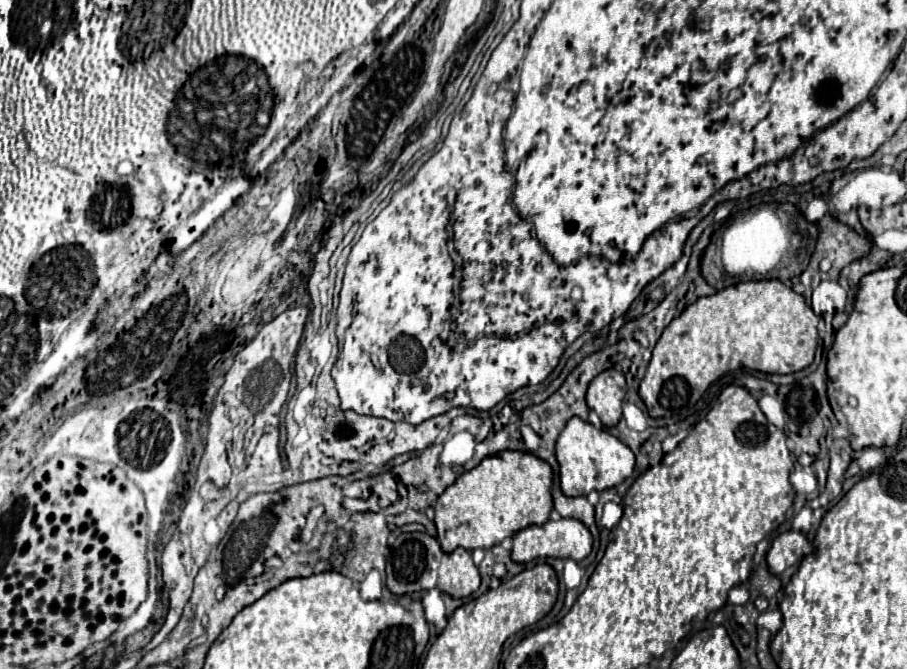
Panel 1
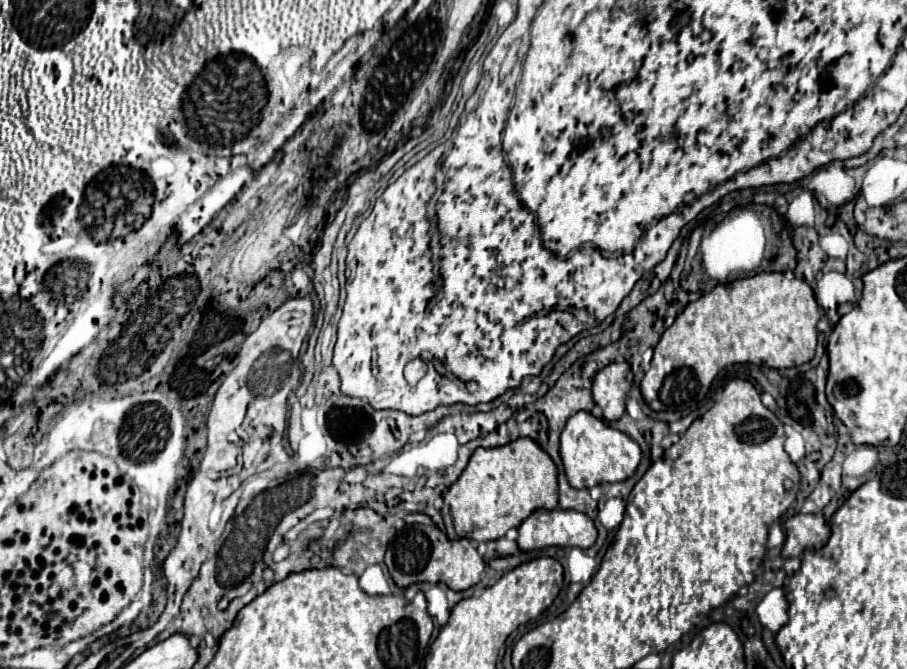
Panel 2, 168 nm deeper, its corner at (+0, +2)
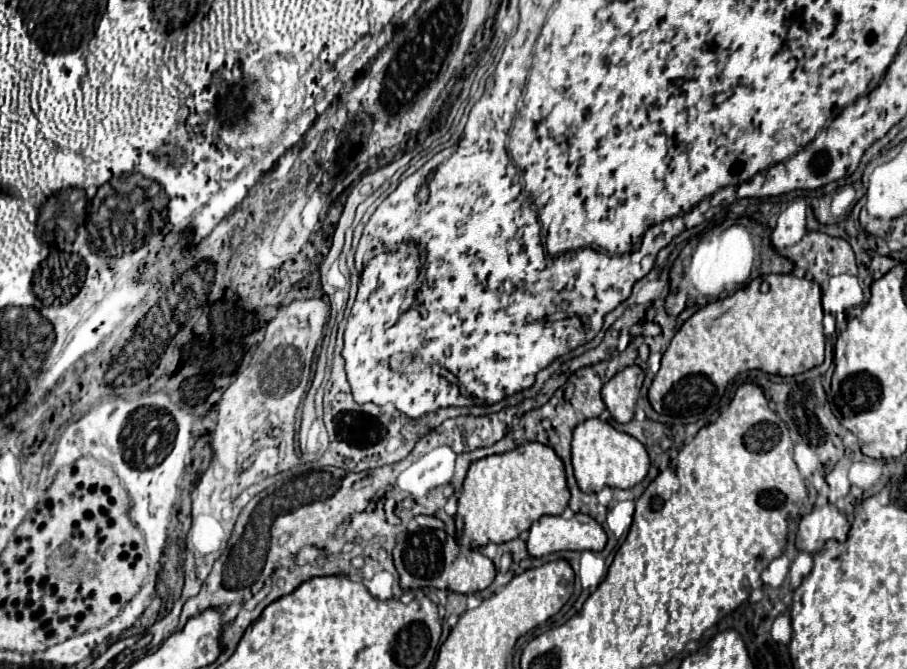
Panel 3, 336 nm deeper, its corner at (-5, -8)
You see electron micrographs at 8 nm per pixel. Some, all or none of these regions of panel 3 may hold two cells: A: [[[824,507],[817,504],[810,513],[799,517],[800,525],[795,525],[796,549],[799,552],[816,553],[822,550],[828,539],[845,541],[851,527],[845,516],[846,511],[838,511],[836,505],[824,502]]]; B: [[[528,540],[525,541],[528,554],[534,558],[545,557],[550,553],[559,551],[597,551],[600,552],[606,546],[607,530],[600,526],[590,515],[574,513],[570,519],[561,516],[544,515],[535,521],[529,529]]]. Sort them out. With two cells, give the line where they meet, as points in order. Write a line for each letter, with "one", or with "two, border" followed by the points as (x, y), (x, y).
A: one
B: one

